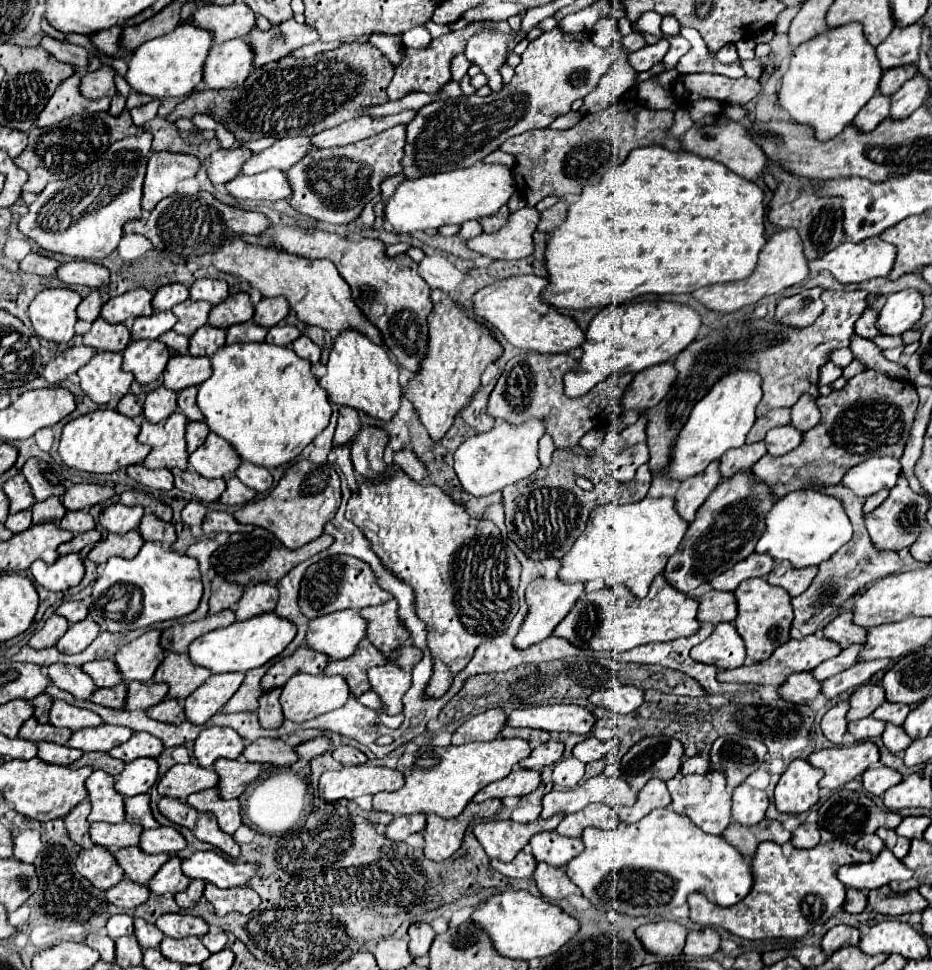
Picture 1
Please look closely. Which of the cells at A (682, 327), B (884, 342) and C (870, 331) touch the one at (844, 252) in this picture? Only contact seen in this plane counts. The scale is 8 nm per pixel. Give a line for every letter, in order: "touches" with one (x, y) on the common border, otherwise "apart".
A: apart
B: apart
C: apart

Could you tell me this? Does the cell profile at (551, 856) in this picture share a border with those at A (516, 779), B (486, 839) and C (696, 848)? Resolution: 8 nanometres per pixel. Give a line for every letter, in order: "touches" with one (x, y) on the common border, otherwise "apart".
A: apart
B: touches (538, 833)
C: touches (576, 855)

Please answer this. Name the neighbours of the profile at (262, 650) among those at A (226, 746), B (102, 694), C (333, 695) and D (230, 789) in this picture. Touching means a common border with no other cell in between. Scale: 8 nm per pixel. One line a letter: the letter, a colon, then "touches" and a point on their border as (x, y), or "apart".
A: apart
B: apart
C: apart
D: apart

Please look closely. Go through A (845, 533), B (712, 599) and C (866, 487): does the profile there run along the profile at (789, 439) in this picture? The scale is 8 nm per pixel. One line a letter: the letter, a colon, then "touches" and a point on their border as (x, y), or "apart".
A: apart
B: apart
C: apart

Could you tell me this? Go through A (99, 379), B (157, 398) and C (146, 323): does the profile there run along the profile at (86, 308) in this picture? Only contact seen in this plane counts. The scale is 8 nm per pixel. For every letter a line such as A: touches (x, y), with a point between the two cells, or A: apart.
A: apart
B: apart
C: apart

